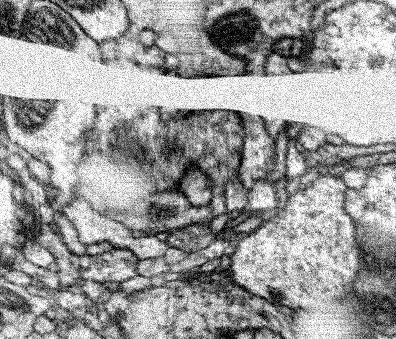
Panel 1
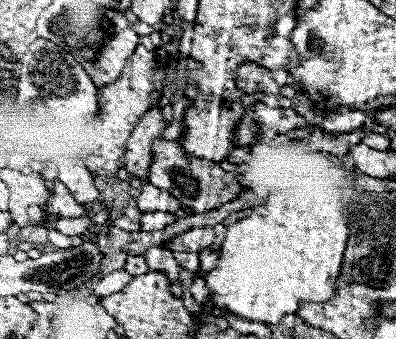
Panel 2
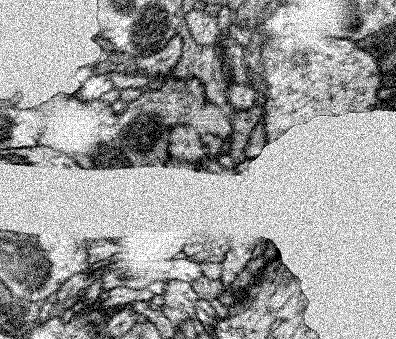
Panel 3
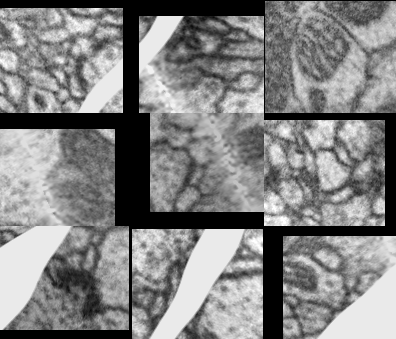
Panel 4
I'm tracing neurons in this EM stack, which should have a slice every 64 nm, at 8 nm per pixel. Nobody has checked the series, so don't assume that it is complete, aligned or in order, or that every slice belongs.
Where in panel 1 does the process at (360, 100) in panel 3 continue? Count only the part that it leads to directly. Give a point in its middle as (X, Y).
(296, 259)

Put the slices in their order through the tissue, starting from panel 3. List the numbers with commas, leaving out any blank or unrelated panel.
3, 1, 4, 2

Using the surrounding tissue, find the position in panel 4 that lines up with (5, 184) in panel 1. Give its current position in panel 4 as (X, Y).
(269, 136)

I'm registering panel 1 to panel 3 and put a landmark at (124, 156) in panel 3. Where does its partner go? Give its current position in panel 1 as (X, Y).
(144, 151)

